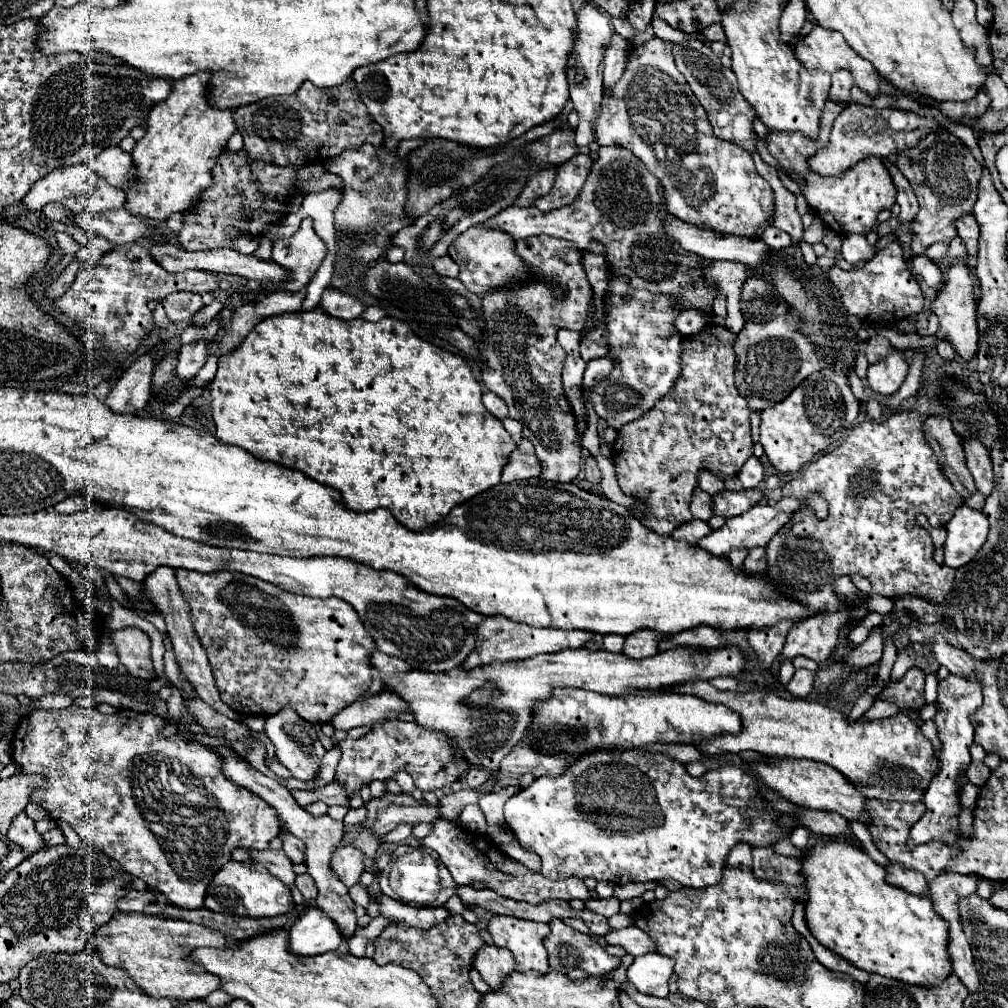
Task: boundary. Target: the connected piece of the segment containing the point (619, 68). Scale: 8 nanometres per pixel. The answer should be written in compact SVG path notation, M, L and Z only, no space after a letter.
M617 33L611 35L611 43L605 51L605 85L613 87L625 71L625 39Z

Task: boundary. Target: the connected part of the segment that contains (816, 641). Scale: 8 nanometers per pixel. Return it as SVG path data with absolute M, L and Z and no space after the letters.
M881 595L872 597L868 603L870 603L870 605L867 603L861 603L847 610L835 611L835 613L827 613L827 611L823 611L823 613L819 613L819 615L815 615L815 617L807 617L807 619L799 621L797 625L793 625L793 627L791 627L791 631L789 631L789 635L787 635L787 641L785 641L785 647L783 647L781 655L779 655L779 657L773 661L773 665L771 665L771 673L773 673L773 677L775 677L775 679L779 677L779 667L781 667L781 663L783 663L783 661L787 661L787 659L795 659L797 655L809 657L809 659L813 659L813 661L817 661L817 663L827 661L827 657L831 655L833 647L837 645L839 629L847 623L847 619L849 619L849 617L861 619L861 617L865 617L865 615L873 611L884 616L885 614L893 611L894 607L893 599L888 599Z

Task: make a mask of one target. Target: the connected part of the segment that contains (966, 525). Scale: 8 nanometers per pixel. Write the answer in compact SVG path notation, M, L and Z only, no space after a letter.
M961 505L947 527L947 541L945 541L945 565L959 569L967 565L981 545L987 539L989 533L989 521L981 511L975 511L971 507Z

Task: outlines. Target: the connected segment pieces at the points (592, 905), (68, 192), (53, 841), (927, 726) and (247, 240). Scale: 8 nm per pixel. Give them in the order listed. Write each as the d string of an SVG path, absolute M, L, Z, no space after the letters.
M609 897L609 899L587 899L585 901L585 907L593 913L599 913L599 915L605 915L605 917L611 917L615 913L620 911L620 902L615 897Z
M85 163L53 169L49 175L45 175L33 185L33 189L27 193L23 203L27 209L41 211L47 203L63 201L65 197L89 191L95 185L95 181L97 175Z
M58 827L47 831L47 833L43 835L43 839L45 839L45 843L48 846L65 844L65 837Z
M933 720L924 722L923 725L919 727L919 729L921 729L921 733L923 733L923 735L925 735L925 737L930 740L935 752L941 750L941 742L937 737L937 730L935 724L933 723Z
M239 237L233 241L233 249L237 249L239 253L253 253L259 247L259 241L253 237Z

